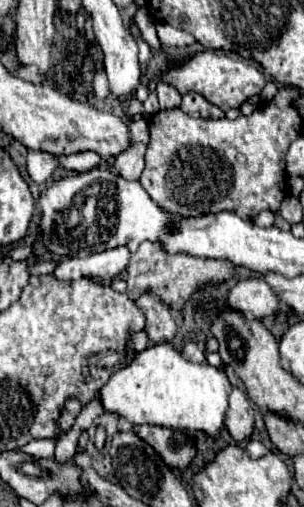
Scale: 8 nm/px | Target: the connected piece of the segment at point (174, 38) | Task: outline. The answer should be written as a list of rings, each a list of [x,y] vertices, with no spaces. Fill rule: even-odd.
[[[159,22],[159,24],[157,24],[157,36],[159,36],[161,44],[165,44],[165,46],[185,48],[185,46],[195,44],[195,38],[193,38],[189,32],[179,30],[179,28],[173,28],[173,26],[163,24],[163,22]]]

